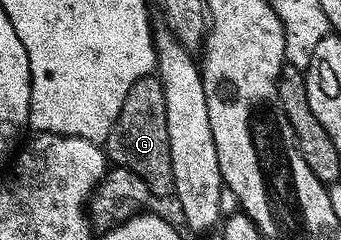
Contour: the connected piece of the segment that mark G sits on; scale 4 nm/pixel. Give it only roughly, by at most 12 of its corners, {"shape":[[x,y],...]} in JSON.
{"shape":[[156,77],[127,92],[103,149],[152,197],[172,199],[167,96]]}

